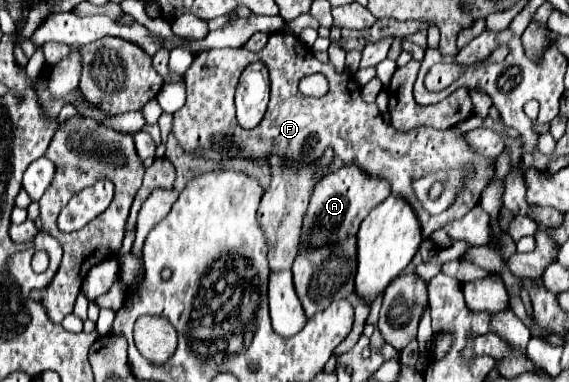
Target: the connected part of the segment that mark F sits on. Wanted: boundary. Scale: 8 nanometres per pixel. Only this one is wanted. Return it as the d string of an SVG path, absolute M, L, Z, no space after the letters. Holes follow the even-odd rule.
M271 33L267 45L253 53L253 51L243 51L243 49L209 49L209 51L199 51L195 53L195 61L191 65L191 69L185 73L185 83L187 83L187 103L173 113L173 137L179 141L179 145L187 151L187 153L195 153L201 155L205 159L213 159L213 161L221 161L223 157L245 157L245 159L269 159L269 155L285 155L289 153L291 159L297 159L297 163L309 163L309 159L317 159L321 161L321 155L325 153L327 147L331 147L335 151L335 159L329 165L329 171L335 171L343 165L355 163L361 171L365 171L371 177L379 177L379 179L387 179L391 183L391 193L397 197L403 197L415 211L419 223L421 223L421 231L423 237L429 237L433 231L437 231L439 227L445 227L447 223L461 219L463 215L467 215L479 201L481 191L485 189L487 181L489 181L489 165L493 163L493 159L483 159L481 155L473 153L467 143L463 141L463 135L459 131L447 129L447 131L437 131L433 127L419 127L413 129L409 133L399 133L393 127L389 127L377 105L369 105L361 99L359 95L359 85L355 83L355 79L351 77L349 71L345 73L335 73L331 63L321 63L319 59L315 59L315 55L311 53L309 47L305 47L305 43L291 35L291 33ZM261 59L267 63L269 67L269 75L271 75L271 101L267 107L265 117L261 119L261 123L255 129L243 129L241 125L237 125L237 117L235 117L235 103L233 103L233 93L241 75L241 65L247 65L251 61ZM309 73L323 73L329 81L329 91L323 97L307 97L303 93L297 91L297 83L303 75ZM437 169L471 169L469 175L465 175L463 179L463 187L459 189L455 203L443 211L441 215L429 215L423 211L423 207L419 205L419 201L415 199L413 191L411 191L411 179L415 177L423 177L425 173L435 173Z

